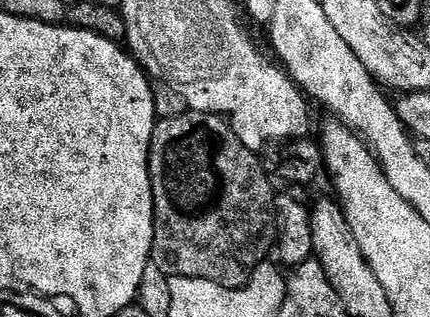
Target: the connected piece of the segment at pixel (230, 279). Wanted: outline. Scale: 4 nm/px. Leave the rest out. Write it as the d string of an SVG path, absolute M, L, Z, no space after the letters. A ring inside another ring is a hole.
M188 110L184 114L180 114L180 118L168 118L155 123L150 143L150 185L154 199L154 248L150 251L150 259L166 277L200 278L208 282L216 282L225 288L244 288L257 268L267 263L269 256L266 255L269 252L271 255L276 248L276 221L274 218L276 188L272 183L272 176L267 165L265 168L258 160L261 160L259 153L248 150L248 146L244 146L244 142L240 142L240 138L236 138L229 123L213 112Z

